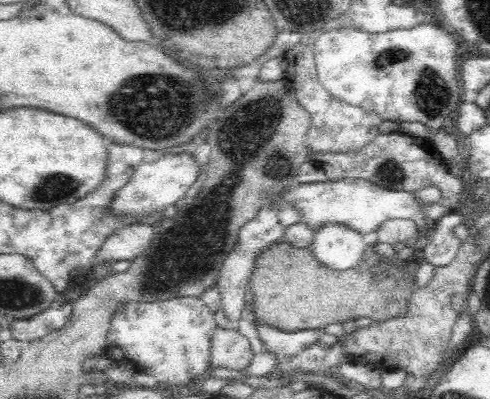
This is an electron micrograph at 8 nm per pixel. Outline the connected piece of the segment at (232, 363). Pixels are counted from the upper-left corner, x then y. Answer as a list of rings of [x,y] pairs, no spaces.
[[[217,327],[212,336],[211,366],[226,370],[246,370],[253,360],[248,339],[236,330]]]

